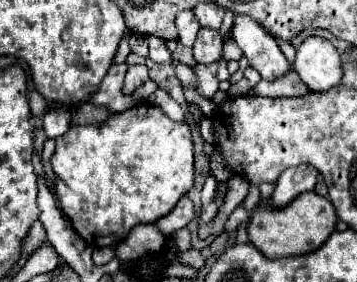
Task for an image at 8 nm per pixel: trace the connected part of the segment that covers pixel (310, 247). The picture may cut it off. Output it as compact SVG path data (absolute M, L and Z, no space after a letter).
M307 191L293 199L285 209L269 209L269 205L259 205L249 223L251 243L269 259L281 259L287 255L307 255L319 249L327 237L335 231L337 215L327 197L319 197L313 191Z

